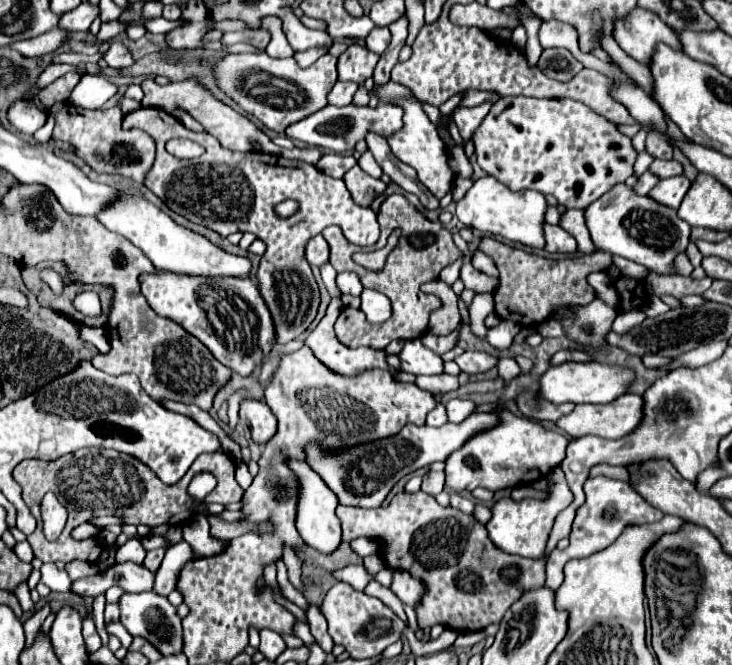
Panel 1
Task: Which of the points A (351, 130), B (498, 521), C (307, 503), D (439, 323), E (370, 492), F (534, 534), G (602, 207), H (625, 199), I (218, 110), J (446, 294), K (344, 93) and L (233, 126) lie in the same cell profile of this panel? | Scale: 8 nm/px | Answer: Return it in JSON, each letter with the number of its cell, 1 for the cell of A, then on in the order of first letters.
{"A":1,"B":2,"C":3,"D":4,"E":5,"F":2,"G":6,"H":6,"I":7,"J":4,"K":8,"L":7}

